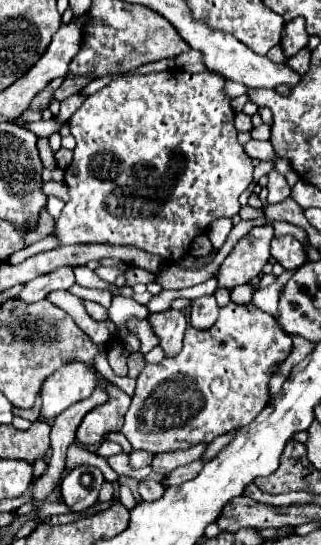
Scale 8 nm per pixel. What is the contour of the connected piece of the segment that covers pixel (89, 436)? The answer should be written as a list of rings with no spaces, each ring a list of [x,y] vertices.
[[[107,382],[107,394],[111,394],[107,406],[99,406],[99,410],[91,410],[91,414],[83,418],[77,430],[77,440],[81,446],[101,444],[105,442],[109,432],[121,430],[123,416],[129,410],[131,398],[111,382]]]

